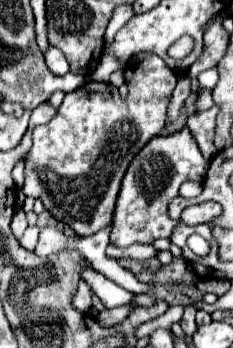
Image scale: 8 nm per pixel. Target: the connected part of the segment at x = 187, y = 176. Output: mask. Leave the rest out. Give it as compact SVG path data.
M187 126L173 136L151 138L133 158L123 176L113 212L111 242L115 246L131 246L133 242L151 244L155 238L169 238L171 230L175 228L175 220L171 220L167 214L169 202L179 194L179 186L185 180L203 182L207 168L209 162L201 156Z

